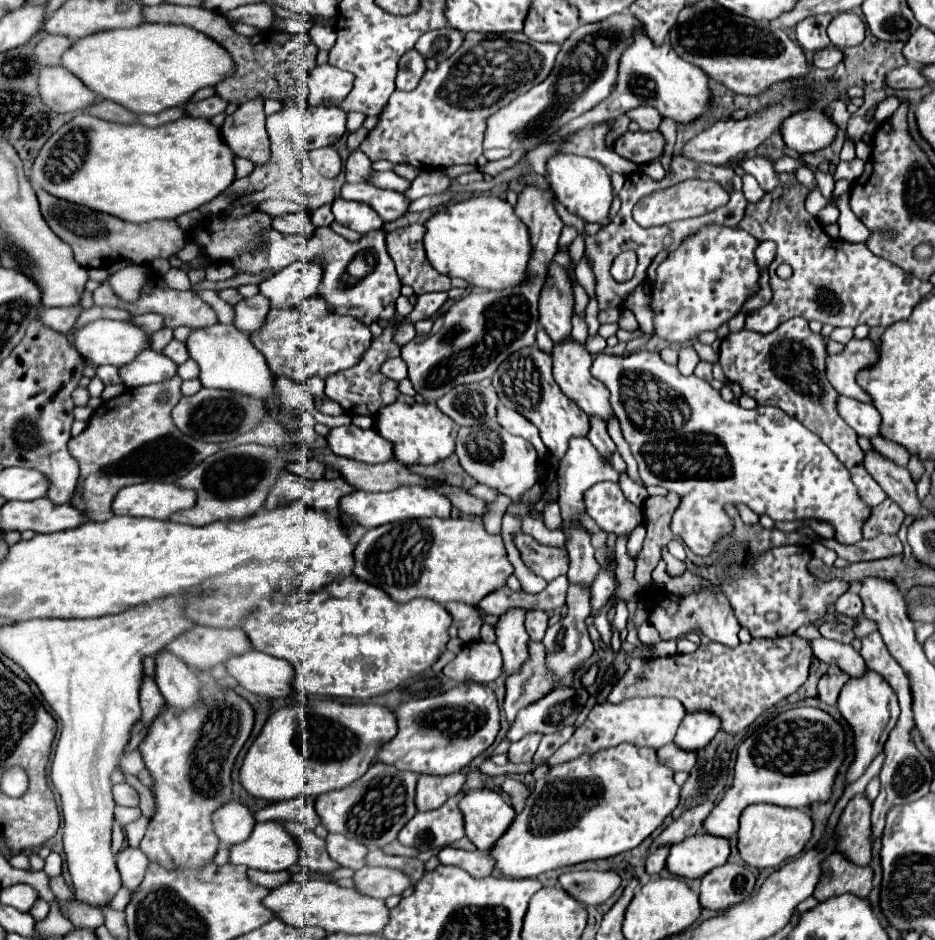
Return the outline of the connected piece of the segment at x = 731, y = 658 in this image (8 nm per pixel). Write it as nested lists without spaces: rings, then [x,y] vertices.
[[[789,634],[781,638],[753,638],[747,644],[739,644],[737,648],[725,648],[723,644],[713,644],[713,642],[703,642],[695,652],[691,654],[675,654],[675,656],[665,656],[665,658],[653,658],[653,660],[631,660],[627,666],[627,672],[613,684],[609,700],[611,702],[621,702],[625,698],[635,698],[635,696],[667,696],[667,698],[677,698],[685,706],[685,710],[691,712],[709,712],[715,714],[721,720],[721,730],[727,734],[737,734],[751,726],[751,722],[777,704],[779,700],[787,698],[789,694],[797,692],[799,686],[809,676],[809,666],[811,666],[813,652],[809,648],[809,642]]]

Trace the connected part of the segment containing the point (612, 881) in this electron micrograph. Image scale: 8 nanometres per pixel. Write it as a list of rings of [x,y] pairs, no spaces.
[[[565,872],[559,876],[559,884],[583,904],[603,904],[621,884],[615,872]]]

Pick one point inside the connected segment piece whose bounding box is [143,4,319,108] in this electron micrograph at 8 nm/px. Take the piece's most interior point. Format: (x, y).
(272, 64)

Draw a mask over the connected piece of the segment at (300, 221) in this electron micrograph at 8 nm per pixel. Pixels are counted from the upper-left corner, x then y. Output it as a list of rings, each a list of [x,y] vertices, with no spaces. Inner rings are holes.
[[[291,212],[285,216],[275,216],[273,228],[283,234],[299,234],[303,238],[311,238],[315,232],[315,226],[311,224],[311,218],[305,212]]]

